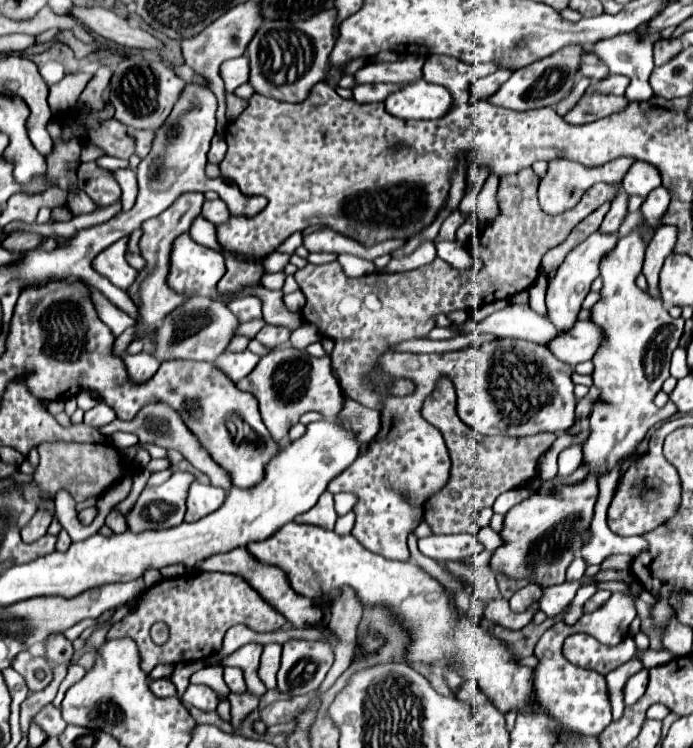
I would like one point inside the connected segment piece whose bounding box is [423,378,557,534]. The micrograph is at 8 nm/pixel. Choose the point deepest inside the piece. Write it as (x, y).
(482, 466)

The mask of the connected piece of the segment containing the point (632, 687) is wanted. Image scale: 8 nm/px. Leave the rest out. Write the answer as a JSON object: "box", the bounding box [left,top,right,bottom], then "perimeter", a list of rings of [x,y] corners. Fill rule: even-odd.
{"box":[623,670,647,706],"perimeter":[[[639,670],[637,674],[629,676],[625,682],[625,688],[623,688],[625,704],[629,704],[629,706],[635,704],[643,696],[645,688],[647,688],[647,670]]]}

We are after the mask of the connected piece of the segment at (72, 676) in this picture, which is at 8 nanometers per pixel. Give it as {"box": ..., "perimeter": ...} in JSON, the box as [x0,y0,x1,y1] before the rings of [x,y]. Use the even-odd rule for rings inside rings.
{"box":[53,664,85,704],"perimeter":[[[73,664],[69,670],[67,670],[67,676],[65,676],[65,680],[61,682],[61,686],[59,686],[59,692],[57,692],[57,696],[55,696],[55,700],[53,700],[53,704],[61,704],[61,700],[63,700],[63,696],[65,696],[65,692],[67,692],[67,688],[69,686],[73,686],[77,680],[81,680],[81,676],[85,674],[85,668],[81,668],[79,664]]]}

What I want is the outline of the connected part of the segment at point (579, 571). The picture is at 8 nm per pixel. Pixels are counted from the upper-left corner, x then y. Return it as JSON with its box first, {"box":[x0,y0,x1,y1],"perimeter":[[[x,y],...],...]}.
{"box":[567,556,587,580],"perimeter":[[[577,556],[577,558],[573,560],[573,564],[571,564],[571,568],[567,570],[567,580],[577,580],[577,578],[581,578],[581,576],[585,574],[585,570],[587,570],[587,562],[585,562],[581,556]]]}

